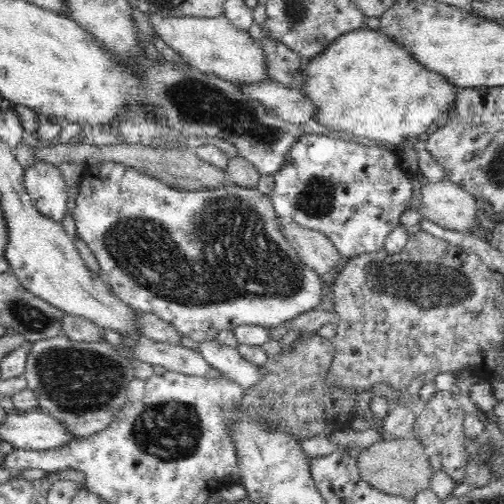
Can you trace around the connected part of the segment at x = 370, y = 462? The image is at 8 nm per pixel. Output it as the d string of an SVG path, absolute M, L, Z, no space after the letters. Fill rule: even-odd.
M396 439L378 441L359 452L357 463L361 477L372 485L373 489L390 496L401 496L412 501L423 490L431 488L434 470L430 467L430 450L418 439Z

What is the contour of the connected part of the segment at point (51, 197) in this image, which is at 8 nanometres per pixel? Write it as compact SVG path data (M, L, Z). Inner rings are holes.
M44 162L34 164L25 170L24 185L40 214L60 224L67 214L68 188L59 168Z

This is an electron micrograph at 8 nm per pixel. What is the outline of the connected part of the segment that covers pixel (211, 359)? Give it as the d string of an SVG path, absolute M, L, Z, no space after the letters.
M209 340L199 343L199 351L210 366L218 369L224 378L240 385L244 392L262 380L262 366L246 360L236 348Z

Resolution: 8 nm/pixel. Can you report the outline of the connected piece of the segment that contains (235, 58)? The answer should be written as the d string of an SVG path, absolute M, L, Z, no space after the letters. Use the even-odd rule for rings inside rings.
M146 12L145 15L153 28L154 36L160 37L168 47L178 52L190 67L228 81L260 82L269 79L260 43L252 41L248 31L232 26L226 15L212 18L162 16L154 12Z

